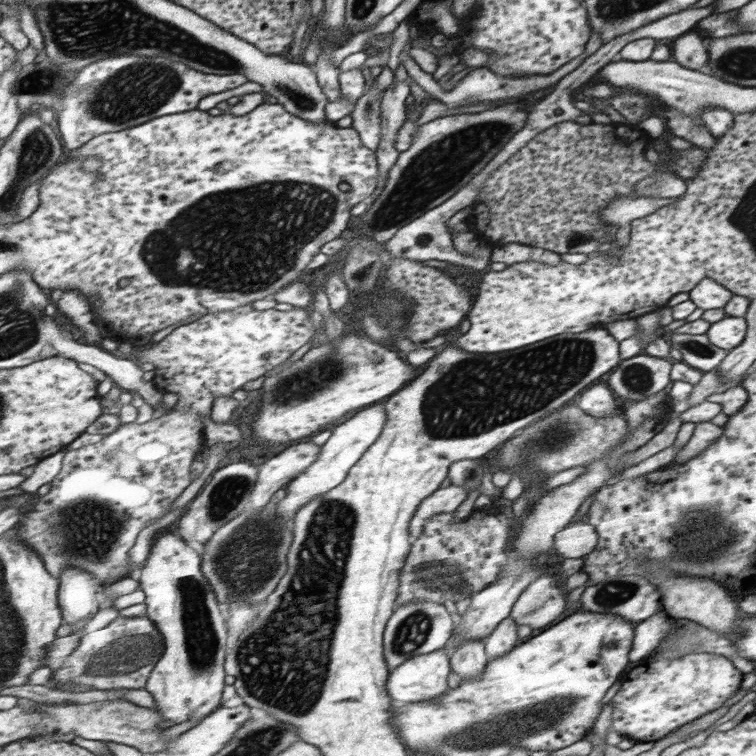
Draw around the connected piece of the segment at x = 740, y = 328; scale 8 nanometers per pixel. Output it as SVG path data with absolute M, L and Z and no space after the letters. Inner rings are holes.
M725 316L721 320L711 323L705 335L713 346L729 351L745 340L746 319Z

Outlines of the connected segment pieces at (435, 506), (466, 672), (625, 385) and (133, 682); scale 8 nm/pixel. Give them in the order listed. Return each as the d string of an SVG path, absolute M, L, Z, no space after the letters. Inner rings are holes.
M448 485L439 487L430 496L423 498L417 504L415 513L409 519L407 532L412 537L417 537L423 531L423 523L427 517L437 515L437 513L453 513L455 509L464 501L467 489L459 485Z
M463 641L449 657L450 670L453 670L460 680L473 680L483 674L488 658L481 641Z
M647 354L621 359L607 380L610 392L620 401L640 402L657 395L670 382L673 366Z
M147 614L135 617L117 616L109 626L83 635L80 646L52 672L53 682L92 686L92 689L145 689L155 666L163 658L167 642L159 626Z

